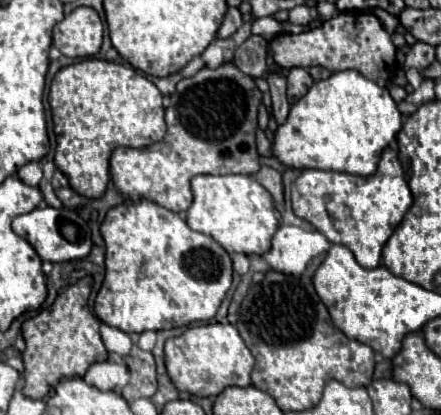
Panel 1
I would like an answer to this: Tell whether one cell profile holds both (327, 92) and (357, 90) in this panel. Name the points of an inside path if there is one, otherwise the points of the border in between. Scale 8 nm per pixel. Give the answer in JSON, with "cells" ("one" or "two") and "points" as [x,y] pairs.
{"cells":"one","points":[[332,94],[341,92]]}

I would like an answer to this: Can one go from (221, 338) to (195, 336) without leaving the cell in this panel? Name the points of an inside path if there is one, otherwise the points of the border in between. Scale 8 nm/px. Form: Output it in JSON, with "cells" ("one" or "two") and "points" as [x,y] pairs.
{"cells":"one","points":[[207,329]]}

